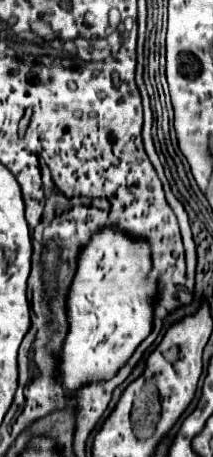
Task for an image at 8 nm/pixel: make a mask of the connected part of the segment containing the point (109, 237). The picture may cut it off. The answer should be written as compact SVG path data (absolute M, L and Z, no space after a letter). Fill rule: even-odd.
M113 227L93 235L79 255L79 269L67 303L69 333L59 361L67 389L79 389L79 385L99 377L111 377L131 357L135 347L151 333L155 293L157 277L151 271L145 241L131 241Z

